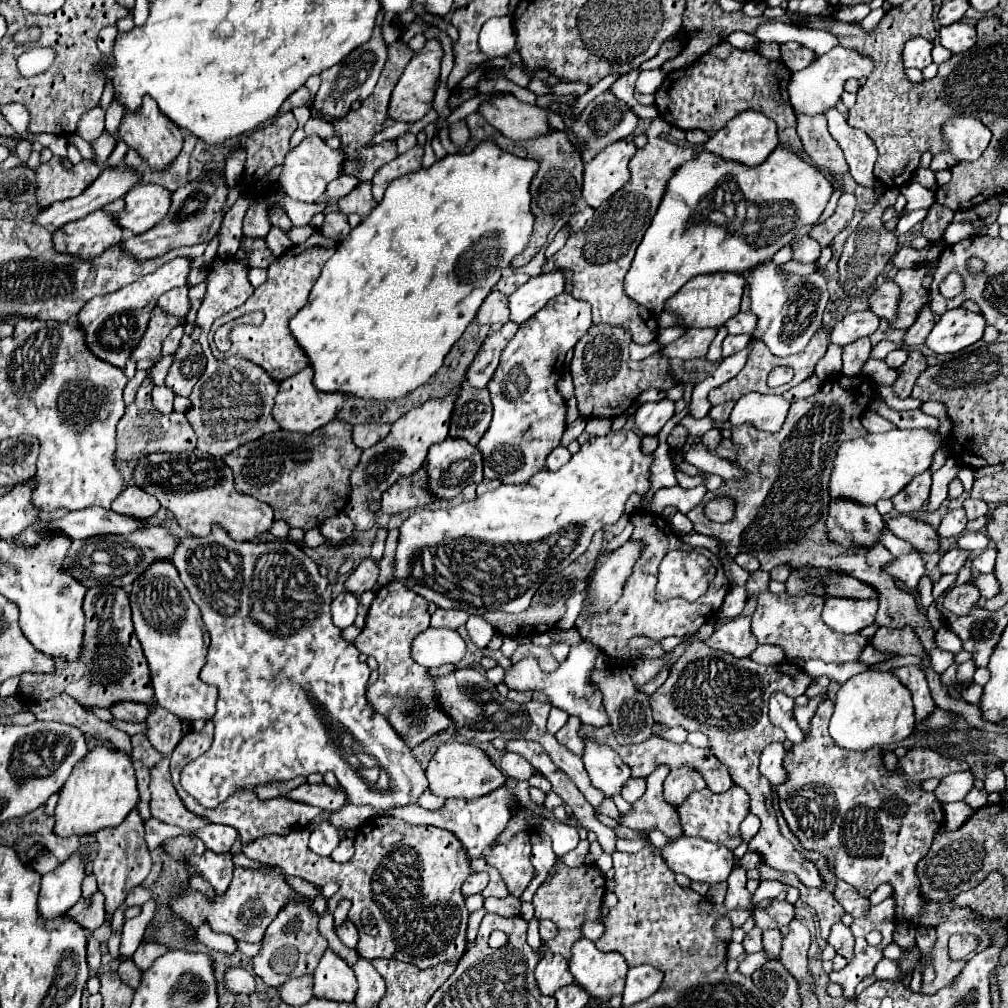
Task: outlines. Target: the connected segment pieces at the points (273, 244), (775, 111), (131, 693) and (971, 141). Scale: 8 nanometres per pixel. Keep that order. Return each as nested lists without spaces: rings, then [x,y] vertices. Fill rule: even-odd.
[[[271,228],[271,232],[267,234],[267,246],[269,246],[269,250],[275,254],[275,256],[281,256],[281,254],[285,254],[293,244],[291,244],[291,240],[289,240],[289,236],[283,232],[283,230],[279,230],[279,228]]]
[[[727,42],[715,44],[697,62],[687,68],[667,74],[659,90],[655,92],[655,104],[663,120],[681,130],[703,130],[709,136],[719,132],[733,116],[743,110],[763,112],[775,120],[779,128],[779,140],[791,152],[803,152],[803,144],[797,136],[797,118],[791,112],[787,84],[791,70],[781,60],[769,60],[757,50],[737,50]]]
[[[93,586],[85,594],[83,610],[87,618],[83,658],[79,658],[79,662],[63,662],[63,658],[57,658],[55,666],[59,666],[59,670],[55,670],[55,674],[23,674],[19,688],[21,700],[35,702],[49,700],[55,694],[69,694],[81,706],[99,708],[109,708],[123,700],[153,702],[147,660],[131,626],[127,592],[115,586]]]
[[[953,118],[945,124],[943,134],[951,150],[935,154],[929,167],[933,172],[950,169],[961,160],[979,158],[991,140],[991,132],[977,118]]]

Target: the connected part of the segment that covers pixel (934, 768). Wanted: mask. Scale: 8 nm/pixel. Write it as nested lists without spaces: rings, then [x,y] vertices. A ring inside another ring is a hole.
[[[827,698],[819,704],[815,718],[811,720],[811,734],[801,742],[789,748],[789,754],[783,758],[783,768],[787,770],[787,780],[777,784],[779,808],[783,818],[787,820],[789,830],[797,836],[805,850],[813,850],[823,854],[827,860],[835,864],[835,876],[851,884],[861,896],[869,898],[871,892],[887,882],[893,886],[895,906],[899,910],[899,920],[911,922],[915,914],[919,914],[921,906],[927,902],[919,898],[919,880],[915,878],[915,866],[931,848],[931,842],[937,830],[945,822],[945,810],[937,802],[935,794],[921,790],[921,782],[932,778],[942,779],[950,773],[969,770],[965,760],[947,758],[931,748],[915,746],[903,758],[899,758],[897,770],[887,770],[881,760],[881,750],[871,748],[865,752],[847,752],[839,750],[827,732],[829,718],[833,714],[833,702]]]

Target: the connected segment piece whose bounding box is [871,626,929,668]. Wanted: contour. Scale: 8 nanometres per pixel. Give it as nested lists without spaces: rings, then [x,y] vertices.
[[[907,626],[903,630],[883,630],[879,628],[875,632],[875,636],[871,638],[871,644],[881,650],[881,652],[893,652],[893,654],[915,654],[923,658],[923,668],[929,666],[927,664],[927,654],[925,650],[919,646],[919,642],[915,642],[915,632]]]

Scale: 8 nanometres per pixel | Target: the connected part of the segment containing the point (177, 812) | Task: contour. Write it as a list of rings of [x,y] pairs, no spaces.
[[[169,758],[159,760],[153,768],[151,768],[151,816],[165,822],[165,824],[175,824],[183,830],[199,830],[203,826],[207,826],[209,822],[203,822],[201,818],[195,818],[195,814],[191,814],[181,798],[175,792],[175,786],[171,782],[169,776]]]

